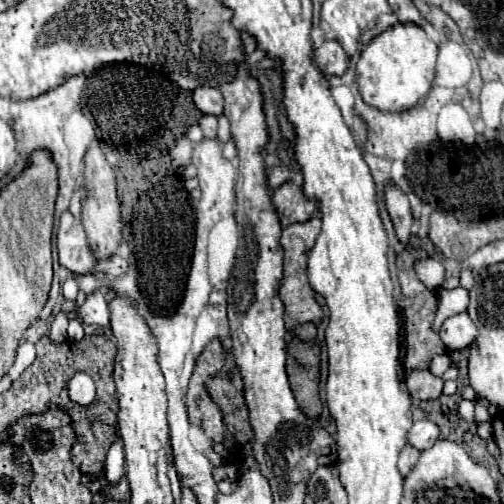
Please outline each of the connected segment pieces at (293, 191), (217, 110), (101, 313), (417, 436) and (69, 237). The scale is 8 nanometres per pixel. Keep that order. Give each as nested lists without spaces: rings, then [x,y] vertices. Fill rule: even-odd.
[[[283,183],[273,191],[273,205],[279,213],[281,227],[307,221],[317,211],[317,201],[307,199],[303,189],[295,183]]]
[[[197,87],[193,91],[193,101],[201,113],[221,115],[223,113],[223,95],[213,87]]]
[[[95,289],[93,293],[87,295],[87,299],[81,305],[79,313],[81,313],[81,321],[83,323],[101,325],[103,329],[109,327],[109,307],[107,307],[107,299],[105,299],[105,295],[99,289]]]
[[[429,419],[415,421],[415,425],[411,427],[411,431],[407,435],[407,441],[413,447],[417,447],[419,451],[431,449],[437,439],[441,439],[441,429],[433,421],[429,421]]]
[[[63,211],[59,219],[57,251],[59,251],[59,263],[77,275],[85,275],[85,273],[121,275],[123,273],[121,257],[113,257],[111,261],[107,261],[107,267],[95,267],[95,259],[85,239],[83,223],[81,219],[73,217],[69,211]]]

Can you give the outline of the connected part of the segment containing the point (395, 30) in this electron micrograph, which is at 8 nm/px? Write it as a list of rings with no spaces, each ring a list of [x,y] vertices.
[[[397,23],[375,35],[357,63],[357,85],[363,101],[381,111],[405,111],[415,107],[433,85],[437,63],[437,43],[415,23]]]

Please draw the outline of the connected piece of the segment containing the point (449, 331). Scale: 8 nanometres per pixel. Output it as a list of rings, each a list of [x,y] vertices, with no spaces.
[[[461,313],[461,315],[445,319],[445,323],[439,329],[439,337],[449,351],[463,351],[477,341],[479,331],[475,323],[469,319],[469,315]]]

